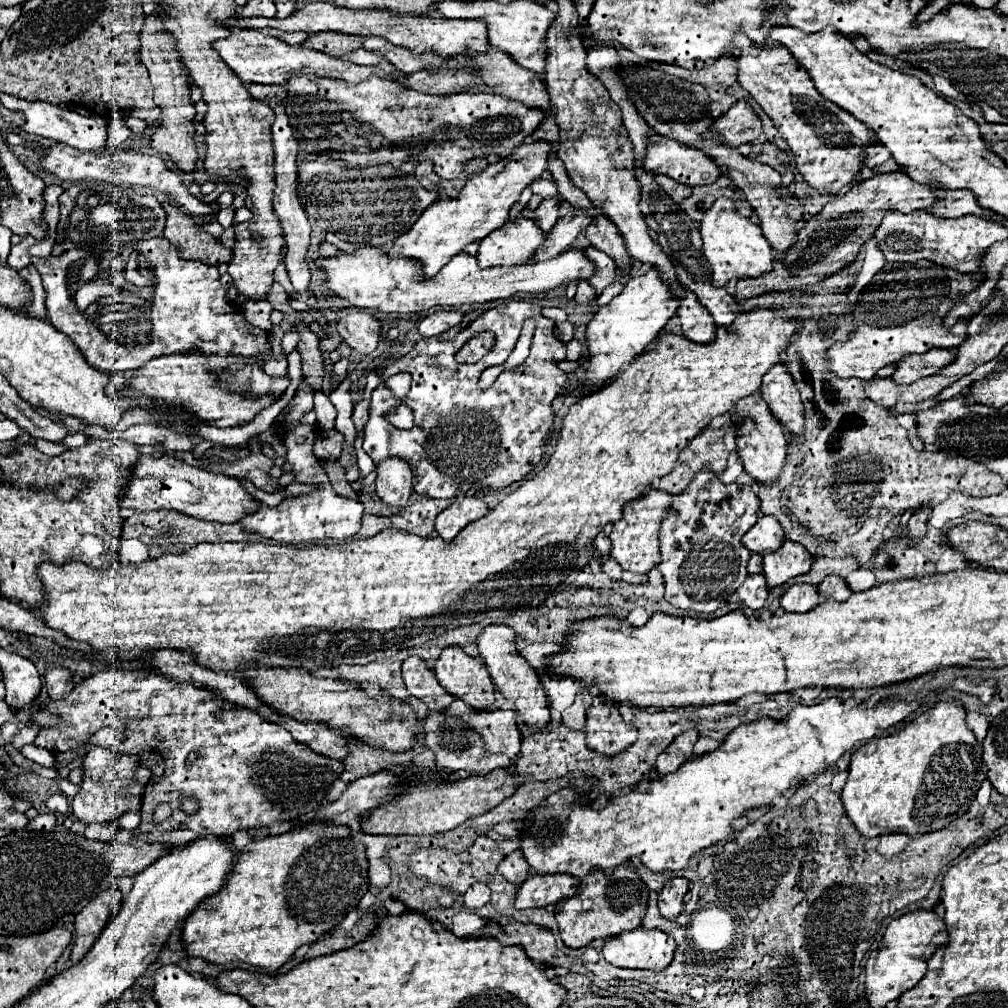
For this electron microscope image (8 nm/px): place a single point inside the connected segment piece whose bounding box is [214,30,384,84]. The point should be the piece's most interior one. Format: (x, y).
(256, 57)

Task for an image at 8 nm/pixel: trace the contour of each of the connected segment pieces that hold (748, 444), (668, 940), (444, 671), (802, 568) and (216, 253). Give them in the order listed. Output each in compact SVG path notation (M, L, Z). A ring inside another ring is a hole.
M754 392L740 400L732 410L732 420L742 420L742 436L738 436L738 454L744 464L744 472L750 474L760 484L774 484L780 476L780 472L786 466L786 450L788 440L784 434L782 424L770 416L770 408L766 408L766 402L762 402L760 392Z
M634 928L618 936L604 940L602 954L606 962L620 968L646 968L646 970L664 970L674 956L676 942L670 934L652 928Z
M446 646L434 662L434 674L442 686L474 710L494 702L494 684L480 658L468 656L460 646Z
M786 540L778 550L764 554L764 576L770 588L788 582L798 574L806 574L814 556L798 542Z
M166 206L168 218L164 236L168 242L178 250L182 258L194 258L202 264L222 266L232 260L232 250L224 248L216 238L212 238L206 232L200 232L198 224L192 222L192 218L186 216L186 212L176 210L174 206ZM182 214L182 216L176 216Z

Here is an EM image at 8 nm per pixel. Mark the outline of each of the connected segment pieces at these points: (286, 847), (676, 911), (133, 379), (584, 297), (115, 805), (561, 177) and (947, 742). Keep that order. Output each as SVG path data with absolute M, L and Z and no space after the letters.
M308 824L280 836L254 840L240 850L238 864L224 888L206 898L184 922L182 940L188 956L198 956L212 964L246 962L266 970L278 970L302 946L314 944L324 932L336 928L344 916L356 908L368 892L366 848L352 836L350 826Z
M672 878L666 882L662 892L658 894L660 914L668 920L676 920L684 908L684 896L688 894L686 878Z
M178 352L178 354L168 354L168 356L158 356L148 362L148 366L128 370L128 386L134 388L136 392L154 398L154 400L164 400L168 406L174 408L184 408L188 414L196 416L204 424L216 424L218 428L228 428L228 426L240 426L250 422L262 408L270 406L276 398L282 396L282 392L288 386L288 376L274 378L268 376L262 370L262 364L254 358L244 358L244 356L218 356L218 354L202 354L202 352Z
M578 282L578 290L576 290L576 302L578 304L588 304L588 302L592 302L596 298L596 292L594 292L594 288L588 284L588 282Z
M90 746L80 756L82 768L82 782L78 784L80 790L72 798L72 812L78 820L90 822L112 822L118 820L122 814L130 810L140 810L144 784L136 780L136 770L140 766L140 758L134 754L116 754L112 748L106 746Z
M550 156L550 160L548 160L548 170L552 172L554 182L556 182L556 188L558 188L558 194L560 194L562 198L564 198L566 202L570 202L572 206L584 206L584 208L586 208L586 202L590 202L588 196L584 196L578 188L574 188L574 184L572 184L570 178L566 176L566 170L562 168L562 162L558 162L558 158Z
M938 702L902 730L872 738L852 754L842 804L850 822L866 838L890 832L918 836L942 830L962 816L984 780L982 744L966 726L964 708Z

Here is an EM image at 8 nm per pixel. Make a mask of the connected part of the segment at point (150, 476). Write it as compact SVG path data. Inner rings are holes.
M142 456L138 468L134 468L134 480L130 482L130 492L122 498L122 508L132 510L176 510L200 520L214 520L232 524L238 522L246 512L254 512L254 498L240 486L236 478L214 474L196 466L176 460L172 456L152 458Z

